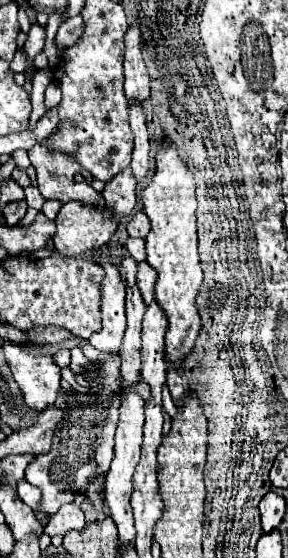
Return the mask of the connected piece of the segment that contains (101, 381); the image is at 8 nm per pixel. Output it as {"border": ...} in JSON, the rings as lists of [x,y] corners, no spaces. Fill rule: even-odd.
{"border":[[[72,349],[70,369],[74,375],[86,377],[88,389],[90,389],[88,393],[94,395],[96,401],[90,401],[90,403],[70,401],[54,433],[52,449],[44,455],[34,455],[34,459],[26,467],[26,481],[30,485],[36,485],[42,491],[42,501],[38,509],[34,509],[36,519],[40,521],[42,527],[46,527],[48,517],[54,515],[64,503],[72,503],[76,495],[84,493],[88,483],[98,475],[98,471],[106,473],[114,457],[114,431],[118,425],[120,399],[112,395],[122,391],[118,355],[112,353],[106,361],[90,361],[84,357],[80,349]]]}

